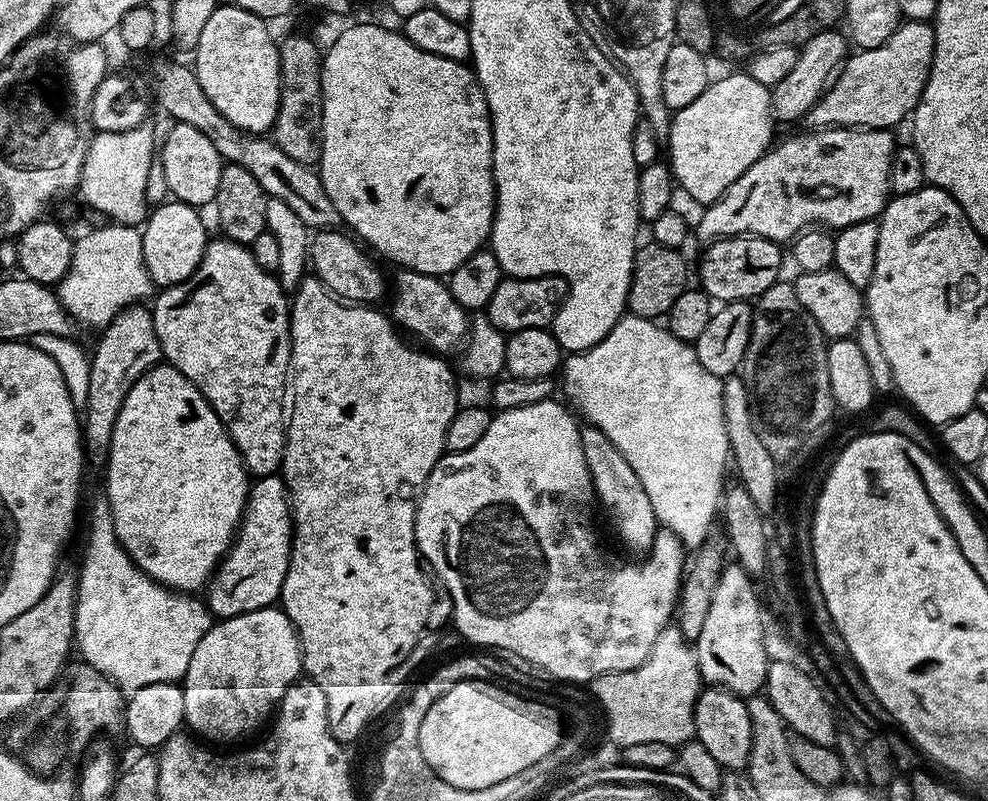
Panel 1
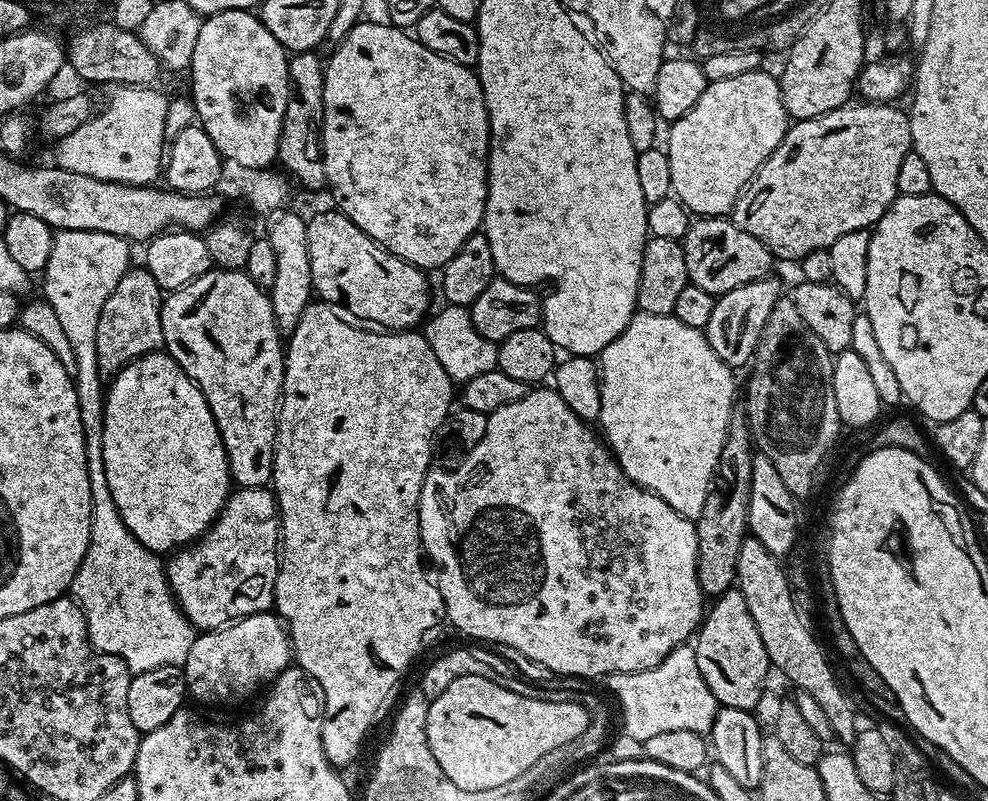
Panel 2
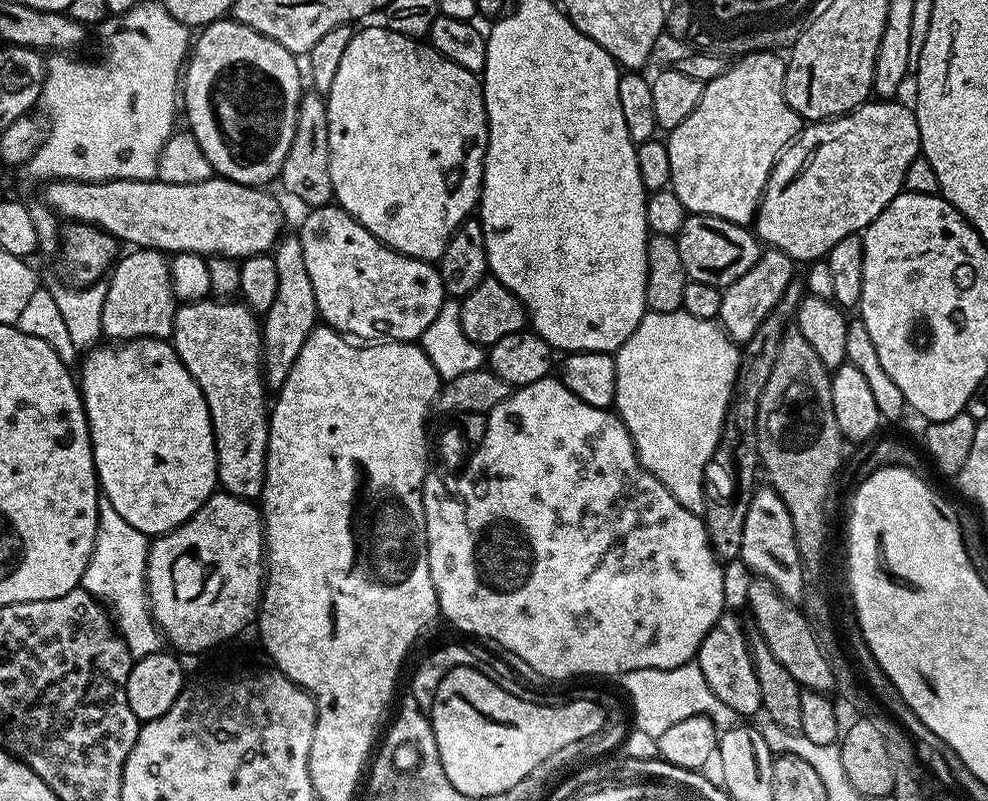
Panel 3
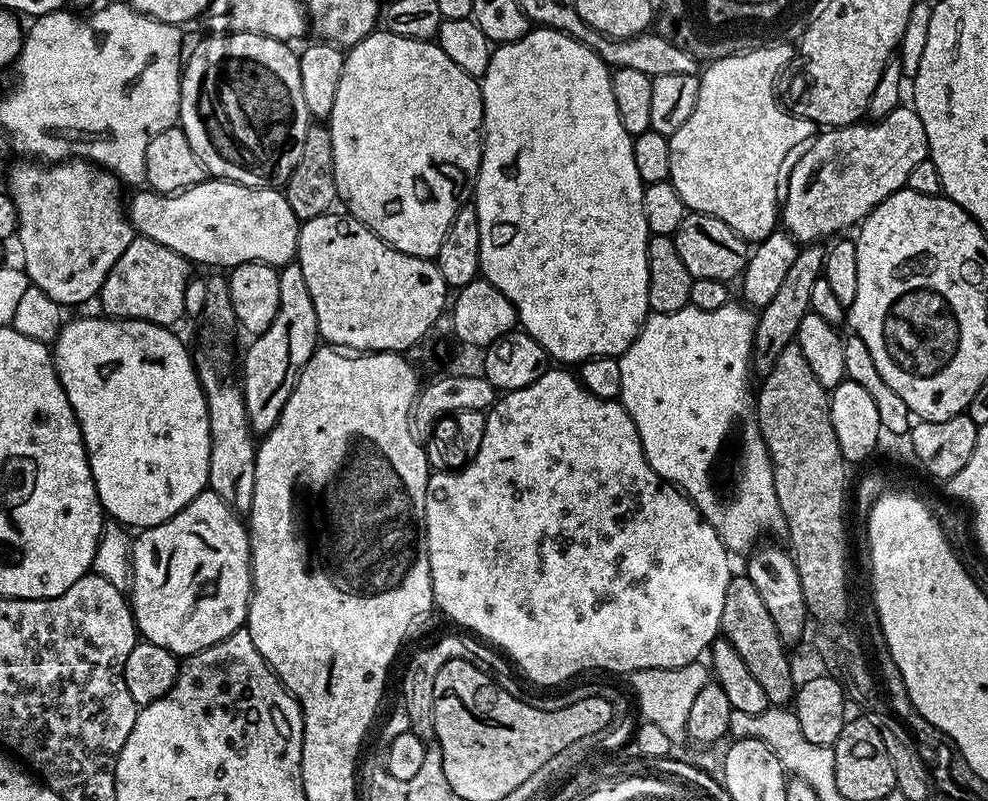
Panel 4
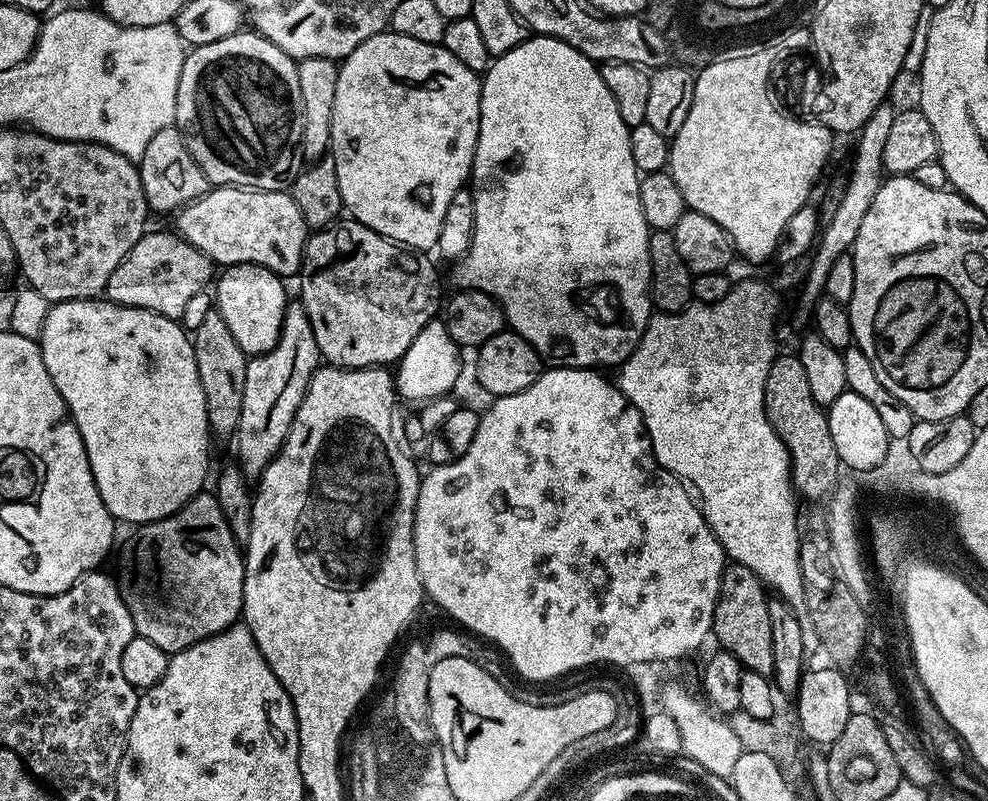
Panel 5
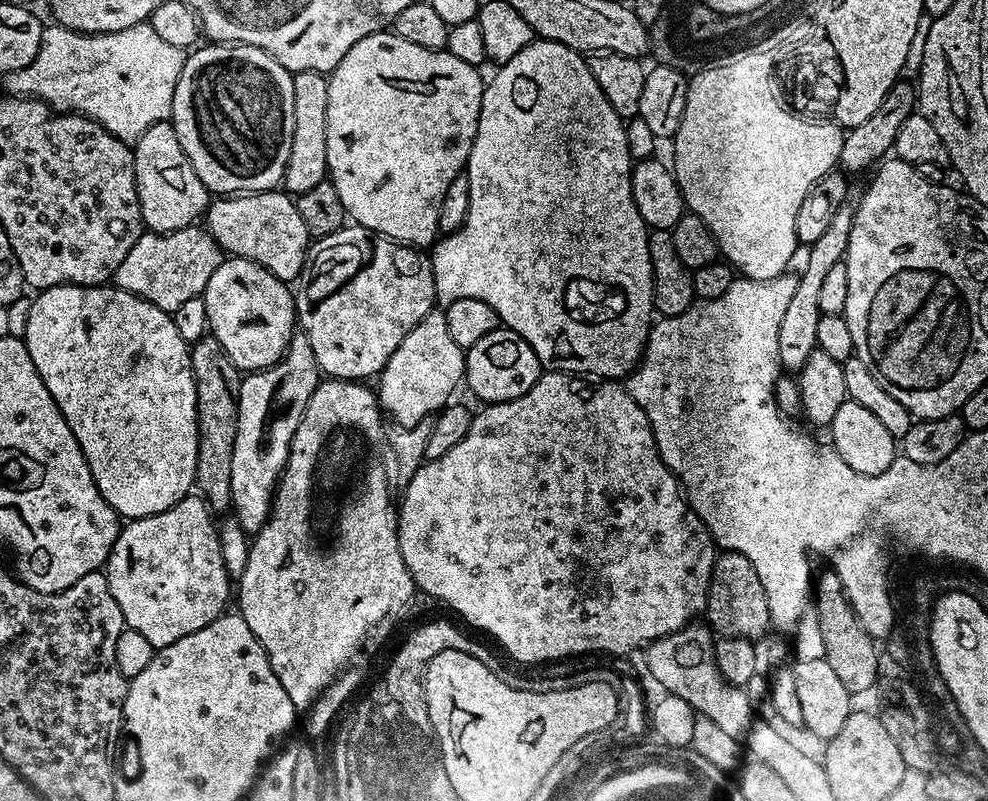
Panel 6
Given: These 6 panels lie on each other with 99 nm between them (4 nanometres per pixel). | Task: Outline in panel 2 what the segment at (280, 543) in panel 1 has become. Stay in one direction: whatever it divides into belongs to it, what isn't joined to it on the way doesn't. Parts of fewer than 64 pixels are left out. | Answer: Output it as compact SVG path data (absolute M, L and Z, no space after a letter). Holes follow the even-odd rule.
M271 487L236 488L224 503L212 527L199 540L181 547L171 557L173 560L169 559L166 564L172 595L192 627L197 630L220 629L233 621L269 611L276 599L280 541L280 510L276 506L276 494Z

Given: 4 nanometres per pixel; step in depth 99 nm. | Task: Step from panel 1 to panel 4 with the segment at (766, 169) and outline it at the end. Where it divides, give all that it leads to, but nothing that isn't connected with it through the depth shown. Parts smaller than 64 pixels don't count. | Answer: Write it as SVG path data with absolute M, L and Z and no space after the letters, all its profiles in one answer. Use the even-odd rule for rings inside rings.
M901 106L890 110L886 118L864 123L857 122L821 131L799 153L800 161L793 166L792 173L789 176L787 173L786 187L782 192L782 224L787 235L801 245L823 241L824 236L835 237L840 234L835 232L840 232L843 228L855 229L878 204L907 185L910 170L914 170L918 162L928 159L926 130L922 127L922 118L918 118L915 108Z

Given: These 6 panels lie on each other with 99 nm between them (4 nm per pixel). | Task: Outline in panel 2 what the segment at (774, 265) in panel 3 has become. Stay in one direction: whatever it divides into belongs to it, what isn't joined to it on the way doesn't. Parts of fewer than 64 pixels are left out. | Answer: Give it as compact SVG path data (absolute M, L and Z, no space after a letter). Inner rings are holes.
M769 274L716 297L710 322L706 322L702 331L710 342L710 350L714 350L714 354L718 354L718 358L722 358L722 362L726 362L733 370L739 370L744 363L745 367L755 357L762 330L766 330L766 318L770 318L770 310L774 310L774 306L782 299L780 284L774 277Z

